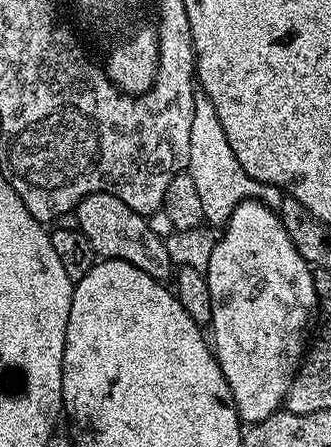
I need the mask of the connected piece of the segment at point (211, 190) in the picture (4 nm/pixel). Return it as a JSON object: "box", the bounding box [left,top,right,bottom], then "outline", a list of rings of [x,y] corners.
{"box":[187,93,283,225],"outline":[[[204,93],[194,94],[195,113],[191,117],[191,157],[187,174],[195,181],[195,190],[199,193],[199,201],[203,201],[205,223],[223,225],[231,217],[231,213],[243,201],[254,199],[274,209],[280,208],[283,192],[270,183],[255,181],[235,161],[235,153],[231,153],[231,145],[227,145],[227,133],[223,133],[223,125],[219,125],[219,117],[215,117],[215,105]]]}

